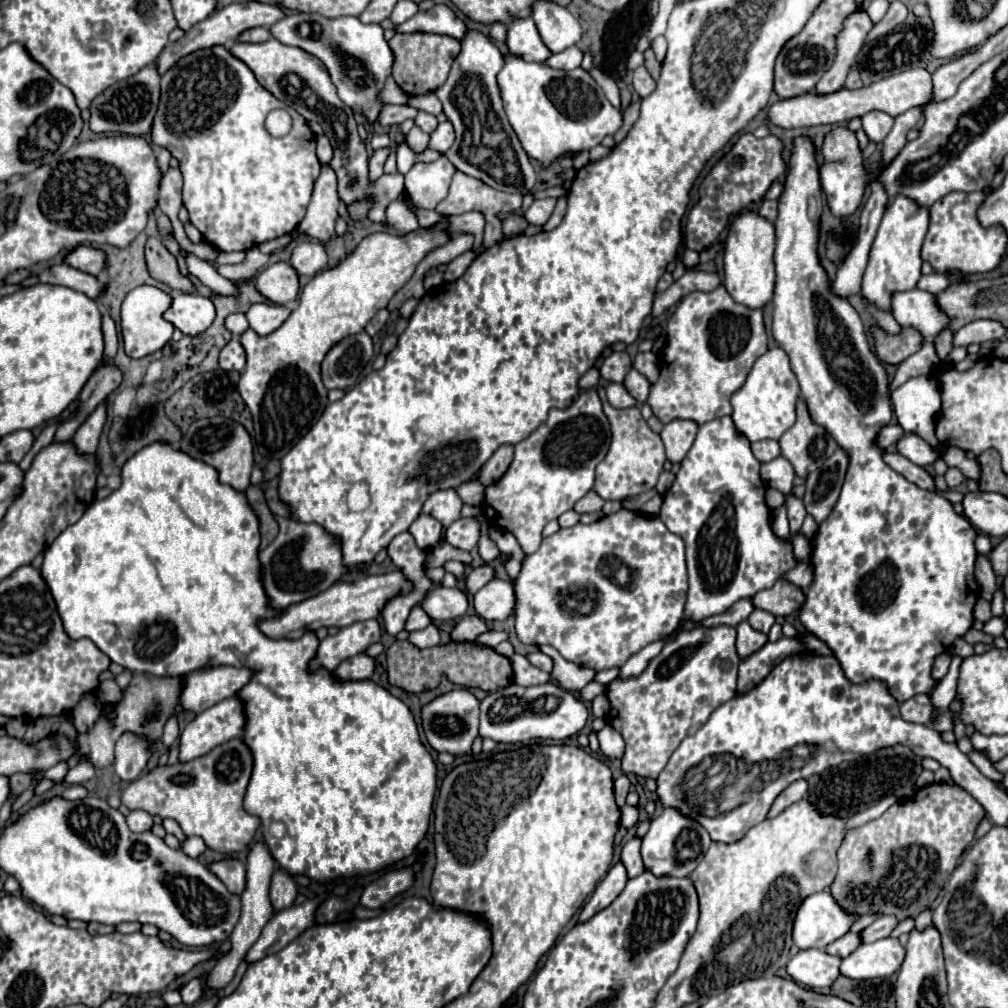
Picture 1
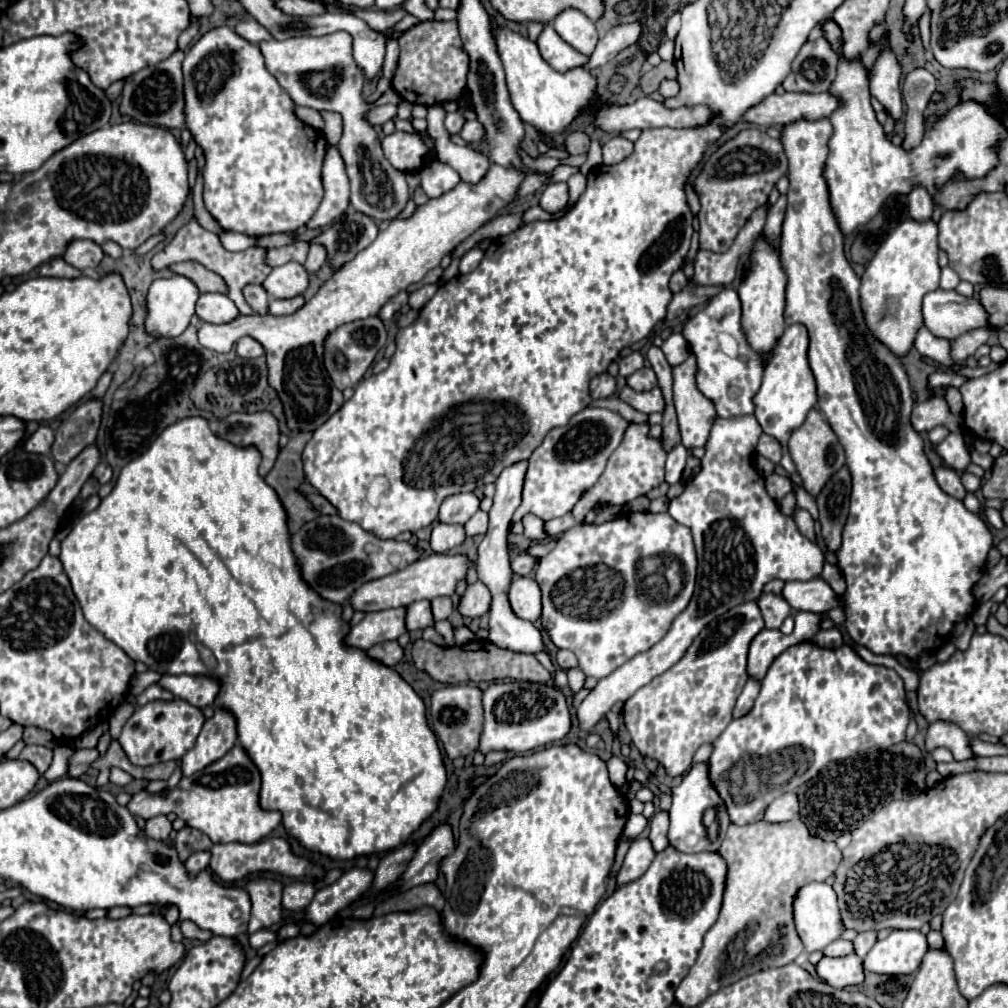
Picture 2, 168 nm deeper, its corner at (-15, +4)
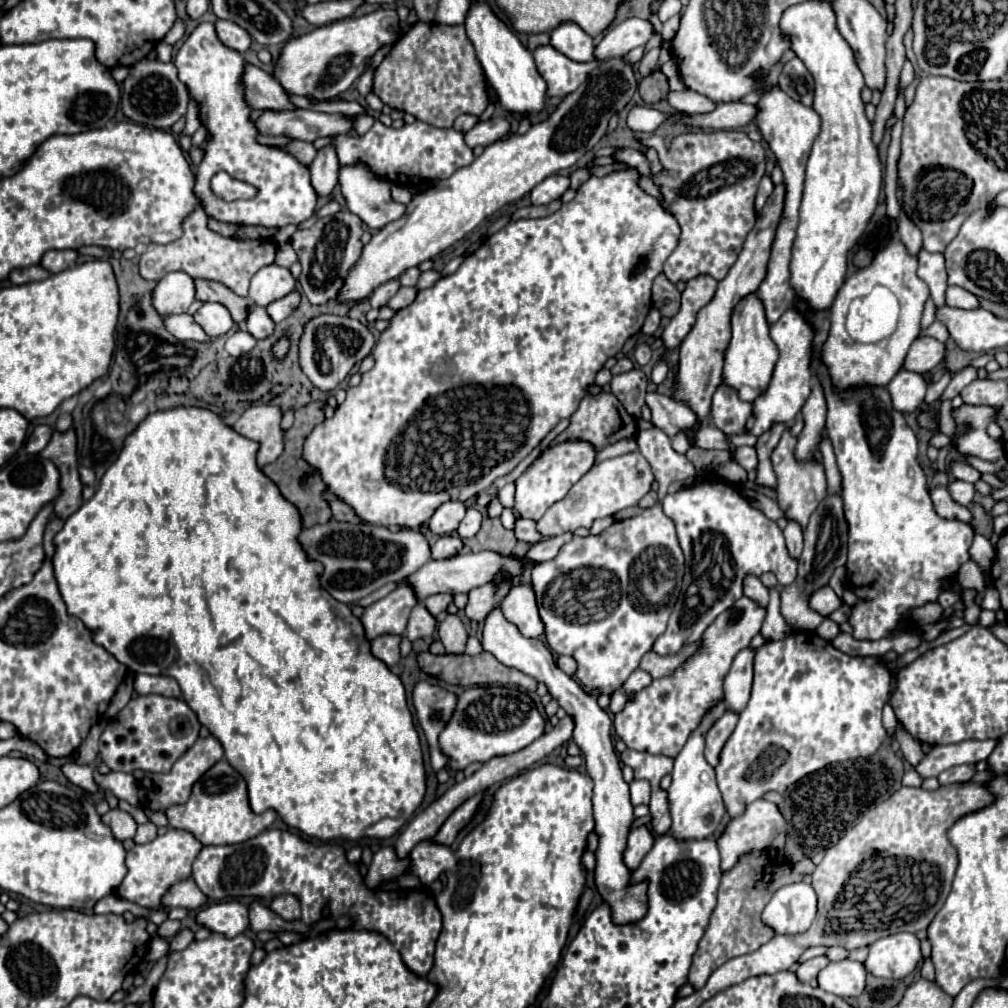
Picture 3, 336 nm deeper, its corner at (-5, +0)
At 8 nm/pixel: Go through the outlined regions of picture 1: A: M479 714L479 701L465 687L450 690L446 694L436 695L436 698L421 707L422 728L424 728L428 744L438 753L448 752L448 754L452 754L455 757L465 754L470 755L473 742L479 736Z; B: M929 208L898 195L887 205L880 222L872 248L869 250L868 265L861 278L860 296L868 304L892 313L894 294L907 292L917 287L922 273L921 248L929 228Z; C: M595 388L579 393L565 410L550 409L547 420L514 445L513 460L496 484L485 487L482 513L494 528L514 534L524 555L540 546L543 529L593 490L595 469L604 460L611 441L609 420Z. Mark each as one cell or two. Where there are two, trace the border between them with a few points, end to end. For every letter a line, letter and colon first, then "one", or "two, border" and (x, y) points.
A: one
B: one
C: one

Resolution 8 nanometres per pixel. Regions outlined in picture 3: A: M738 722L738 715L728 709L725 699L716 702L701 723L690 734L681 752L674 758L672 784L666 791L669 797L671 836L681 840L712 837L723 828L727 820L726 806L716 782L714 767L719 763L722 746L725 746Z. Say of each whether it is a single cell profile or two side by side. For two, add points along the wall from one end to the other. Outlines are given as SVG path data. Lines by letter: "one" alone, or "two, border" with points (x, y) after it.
A: two, border (727, 708), (705, 734), (704, 758), (714, 766)

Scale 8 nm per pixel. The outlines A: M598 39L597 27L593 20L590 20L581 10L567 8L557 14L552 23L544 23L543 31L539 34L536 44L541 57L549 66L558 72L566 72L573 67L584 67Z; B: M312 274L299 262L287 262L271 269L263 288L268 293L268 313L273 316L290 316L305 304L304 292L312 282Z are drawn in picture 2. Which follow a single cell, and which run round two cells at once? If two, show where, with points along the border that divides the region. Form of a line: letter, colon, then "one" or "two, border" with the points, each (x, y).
A: two, border (552, 23), (554, 31), (560, 37), (587, 57)
B: two, border (301, 295), (287, 298), (269, 298)

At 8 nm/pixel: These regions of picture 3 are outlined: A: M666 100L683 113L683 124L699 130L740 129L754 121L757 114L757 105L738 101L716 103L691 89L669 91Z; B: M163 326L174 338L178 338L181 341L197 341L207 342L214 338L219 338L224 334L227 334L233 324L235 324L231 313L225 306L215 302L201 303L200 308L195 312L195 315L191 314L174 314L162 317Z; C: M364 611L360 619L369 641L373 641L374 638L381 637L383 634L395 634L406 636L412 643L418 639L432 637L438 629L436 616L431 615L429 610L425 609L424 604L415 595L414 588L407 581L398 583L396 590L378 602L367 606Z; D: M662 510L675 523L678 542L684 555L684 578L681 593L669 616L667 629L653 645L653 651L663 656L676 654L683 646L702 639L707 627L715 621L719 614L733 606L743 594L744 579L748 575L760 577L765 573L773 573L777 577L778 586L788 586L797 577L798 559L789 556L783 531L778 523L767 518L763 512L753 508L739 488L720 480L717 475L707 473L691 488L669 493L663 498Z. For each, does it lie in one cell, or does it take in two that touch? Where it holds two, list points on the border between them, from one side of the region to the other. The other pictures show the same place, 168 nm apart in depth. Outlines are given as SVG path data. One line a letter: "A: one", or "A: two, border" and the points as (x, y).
A: two, border (717, 103), (711, 111), (706, 113), (683, 114)
B: two, border (194, 316), (194, 321), (212, 338)
C: two, border (421, 602), (410, 611), (404, 634)
D: one

